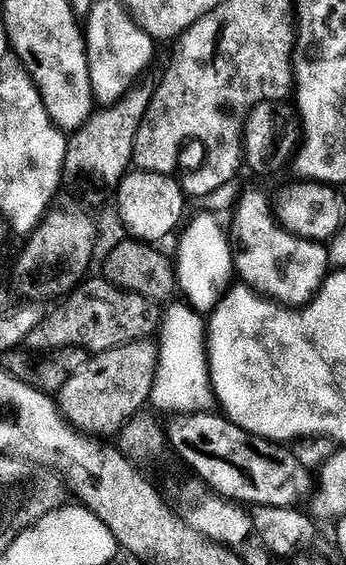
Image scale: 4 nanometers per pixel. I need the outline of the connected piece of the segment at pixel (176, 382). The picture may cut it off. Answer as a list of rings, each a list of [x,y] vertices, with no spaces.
[[[170,305],[161,322],[159,369],[155,383],[155,402],[161,410],[174,410],[174,415],[203,414],[214,401],[213,380],[209,377],[207,322],[190,305]]]

